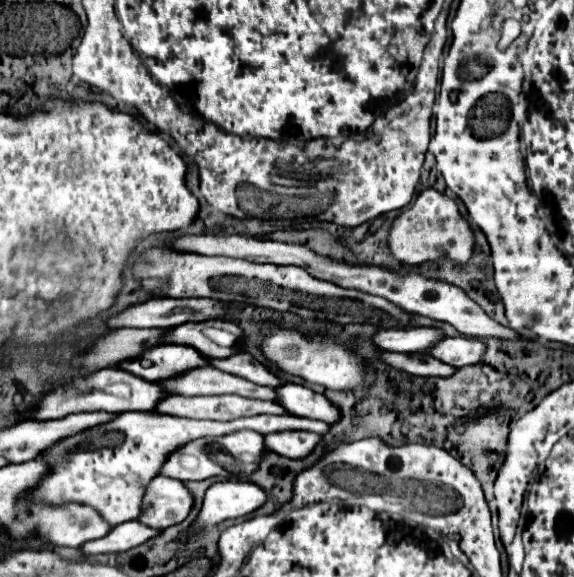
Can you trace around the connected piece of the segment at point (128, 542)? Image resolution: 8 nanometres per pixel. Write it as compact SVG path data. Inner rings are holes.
M138 520L124 522L112 528L112 532L100 540L82 544L82 554L104 554L104 552L126 552L148 542L152 536L158 536L160 530L150 528Z

